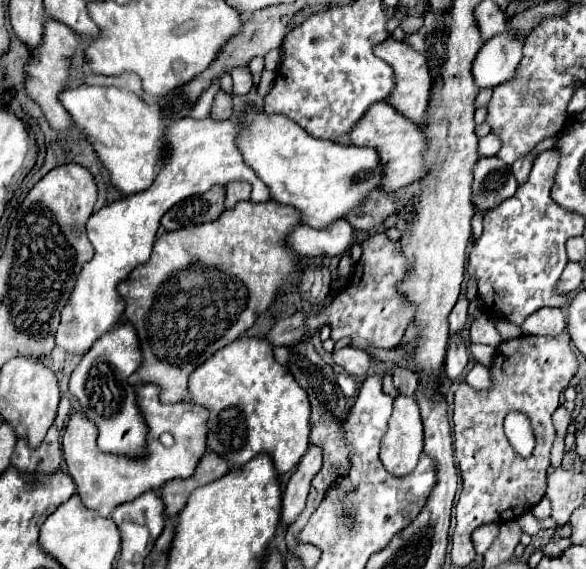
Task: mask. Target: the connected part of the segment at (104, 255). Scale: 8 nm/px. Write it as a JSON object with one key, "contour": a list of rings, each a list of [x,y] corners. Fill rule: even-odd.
{"contour":[[[209,115],[205,119],[183,117],[173,121],[165,131],[165,139],[169,143],[165,169],[161,169],[155,183],[147,191],[109,203],[89,217],[87,235],[95,249],[95,255],[89,263],[83,265],[71,299],[61,311],[61,323],[55,333],[57,347],[61,347],[69,355],[85,355],[91,343],[95,343],[99,335],[107,333],[121,319],[125,301],[119,295],[117,285],[125,281],[137,265],[149,261],[159,221],[169,207],[191,195],[207,193],[215,185],[225,187],[235,181],[247,181],[253,185],[253,203],[271,199],[269,187],[259,181],[253,169],[243,161],[243,155],[235,143],[239,133],[243,131],[243,127],[239,125],[243,125],[239,117],[217,121]]]}

